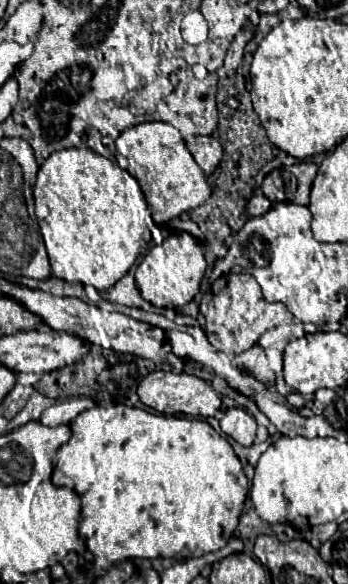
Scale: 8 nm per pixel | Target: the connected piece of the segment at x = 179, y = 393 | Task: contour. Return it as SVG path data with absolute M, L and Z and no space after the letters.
M151 371L147 373L139 387L137 397L145 407L151 407L159 413L185 413L189 417L213 417L221 405L217 393L201 379L189 373L173 373L173 371Z

